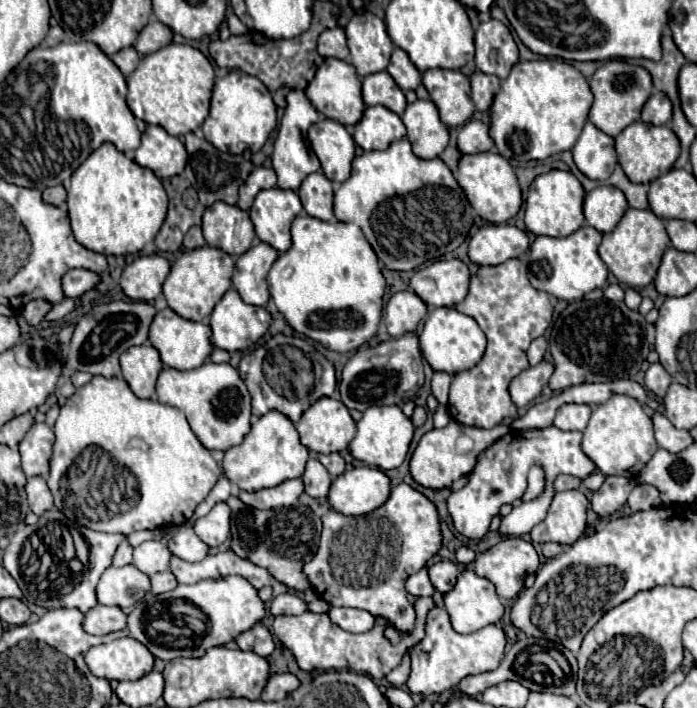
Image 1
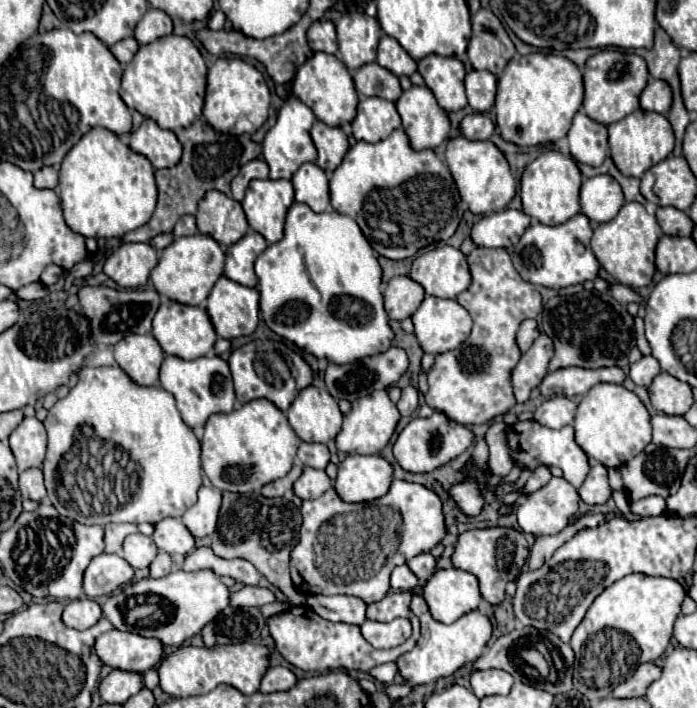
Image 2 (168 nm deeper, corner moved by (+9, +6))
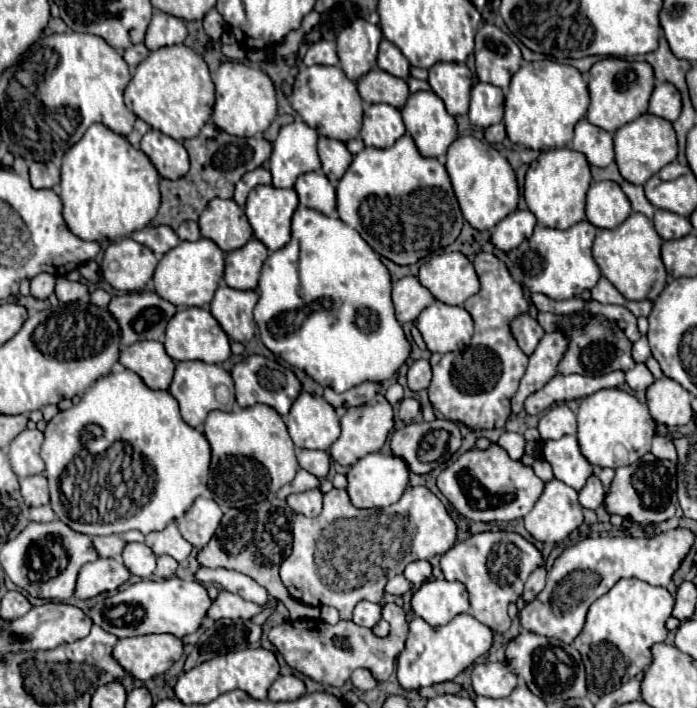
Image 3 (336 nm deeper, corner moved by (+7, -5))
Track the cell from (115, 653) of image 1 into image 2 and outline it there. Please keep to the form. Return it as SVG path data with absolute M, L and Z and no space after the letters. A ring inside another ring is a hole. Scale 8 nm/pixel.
M120 630L102 634L94 648L104 664L140 674L158 666L164 654L164 644L160 644L160 640Z

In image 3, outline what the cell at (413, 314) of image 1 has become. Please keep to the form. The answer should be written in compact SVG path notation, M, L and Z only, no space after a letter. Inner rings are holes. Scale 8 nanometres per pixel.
M404 277L392 285L392 303L398 323L416 321L422 309L426 309L432 301L434 297L418 283L416 277Z

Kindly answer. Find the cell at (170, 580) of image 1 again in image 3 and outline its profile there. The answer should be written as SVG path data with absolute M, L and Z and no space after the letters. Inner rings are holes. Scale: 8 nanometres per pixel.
M160 555L160 557L158 557L158 567L156 567L154 575L156 575L156 577L160 577L160 579L174 577L176 567L178 567L178 563L176 563L174 559L170 559L168 555Z

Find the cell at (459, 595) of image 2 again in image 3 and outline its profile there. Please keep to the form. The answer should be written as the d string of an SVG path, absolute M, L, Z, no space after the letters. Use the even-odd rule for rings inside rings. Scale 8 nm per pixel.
M434 579L422 583L422 587L414 593L412 609L430 625L446 625L456 615L468 613L470 599L462 583Z

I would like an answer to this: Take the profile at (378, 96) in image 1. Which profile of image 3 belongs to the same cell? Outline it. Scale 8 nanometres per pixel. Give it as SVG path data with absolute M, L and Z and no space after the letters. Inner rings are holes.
M372 69L370 75L366 73L362 79L358 79L356 87L366 103L386 103L396 109L400 109L410 95L404 79L386 75L382 69Z

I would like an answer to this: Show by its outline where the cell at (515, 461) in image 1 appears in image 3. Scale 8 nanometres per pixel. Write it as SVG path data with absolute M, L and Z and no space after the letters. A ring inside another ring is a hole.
M564 435L556 441L542 441L540 457L552 465L554 477L568 487L580 491L592 475L592 465L578 449L578 441L572 435Z

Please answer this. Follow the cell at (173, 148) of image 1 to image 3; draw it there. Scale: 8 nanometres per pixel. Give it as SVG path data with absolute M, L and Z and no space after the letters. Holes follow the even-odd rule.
M150 129L140 141L140 149L148 155L162 177L180 179L188 173L188 153L182 143L174 141L172 137Z

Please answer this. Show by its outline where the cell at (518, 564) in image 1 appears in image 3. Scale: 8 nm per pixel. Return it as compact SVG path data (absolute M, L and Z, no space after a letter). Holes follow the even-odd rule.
M488 531L472 535L446 551L440 561L446 581L460 581L466 585L470 593L470 615L498 633L510 629L508 605L522 595L524 581L538 565L544 565L540 551L518 533L508 531Z

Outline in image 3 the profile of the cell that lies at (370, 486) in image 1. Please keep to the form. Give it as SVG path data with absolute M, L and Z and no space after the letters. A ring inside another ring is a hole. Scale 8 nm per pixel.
M370 453L370 455L362 457L358 463L354 463L346 477L348 477L346 491L348 491L348 497L354 507L380 509L380 507L388 507L400 499L402 491L408 485L408 467L406 467L406 463L402 463L402 459L398 459L394 455Z

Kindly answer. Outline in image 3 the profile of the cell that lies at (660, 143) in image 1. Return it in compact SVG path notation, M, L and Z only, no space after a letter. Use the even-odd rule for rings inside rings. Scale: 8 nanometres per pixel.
M644 113L642 117L626 123L614 133L614 151L616 151L616 165L620 175L634 185L644 185L652 175L656 175L664 165L676 159L676 135L672 123L666 119L658 119L656 115Z

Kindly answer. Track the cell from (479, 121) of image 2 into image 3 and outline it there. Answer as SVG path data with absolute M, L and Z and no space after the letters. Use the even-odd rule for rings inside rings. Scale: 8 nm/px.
M496 123L496 125L490 125L488 129L484 129L484 139L486 139L490 145L502 143L502 139L504 139L504 137L506 137L504 123Z

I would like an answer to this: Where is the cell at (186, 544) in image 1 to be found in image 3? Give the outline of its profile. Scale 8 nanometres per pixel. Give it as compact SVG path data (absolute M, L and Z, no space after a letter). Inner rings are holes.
M170 523L164 531L148 533L146 535L146 545L156 555L170 555L178 563L182 563L190 555L190 551L192 551L192 545L180 535L180 531L178 531L178 527L174 523Z

